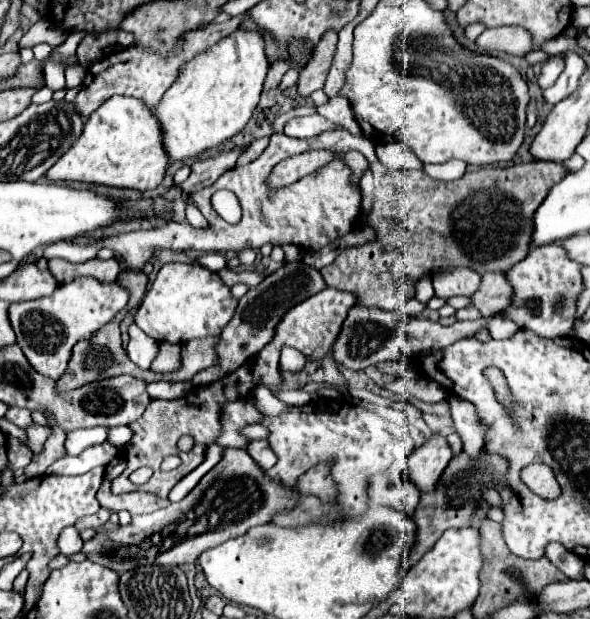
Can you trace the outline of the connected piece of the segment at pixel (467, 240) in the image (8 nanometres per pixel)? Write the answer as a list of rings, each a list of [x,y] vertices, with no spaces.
[[[535,160],[535,162],[527,162],[527,164],[513,164],[507,168],[485,168],[485,170],[473,170],[467,172],[463,178],[455,180],[455,182],[441,182],[441,180],[433,180],[431,176],[427,176],[423,170],[399,170],[399,172],[387,172],[387,176],[381,176],[375,180],[375,194],[373,194],[373,208],[367,214],[367,222],[369,226],[375,230],[375,242],[367,242],[363,246],[355,246],[355,248],[347,248],[343,250],[333,264],[321,268],[321,274],[327,282],[327,286],[339,288],[339,290],[347,290],[347,292],[355,292],[359,304],[363,306],[377,306],[377,308],[385,308],[385,310],[393,310],[391,304],[395,300],[395,294],[399,296],[407,296],[413,298],[415,296],[415,282],[425,278],[425,276],[433,276],[437,272],[447,272],[447,270],[455,270],[455,268],[471,268],[479,274],[483,272],[507,272],[509,268],[513,268],[517,262],[521,262],[527,254],[529,254],[529,244],[531,244],[531,234],[533,234],[533,214],[539,208],[539,204],[545,200],[547,192],[565,176],[565,168],[561,164],[555,162],[543,162],[543,160]]]

